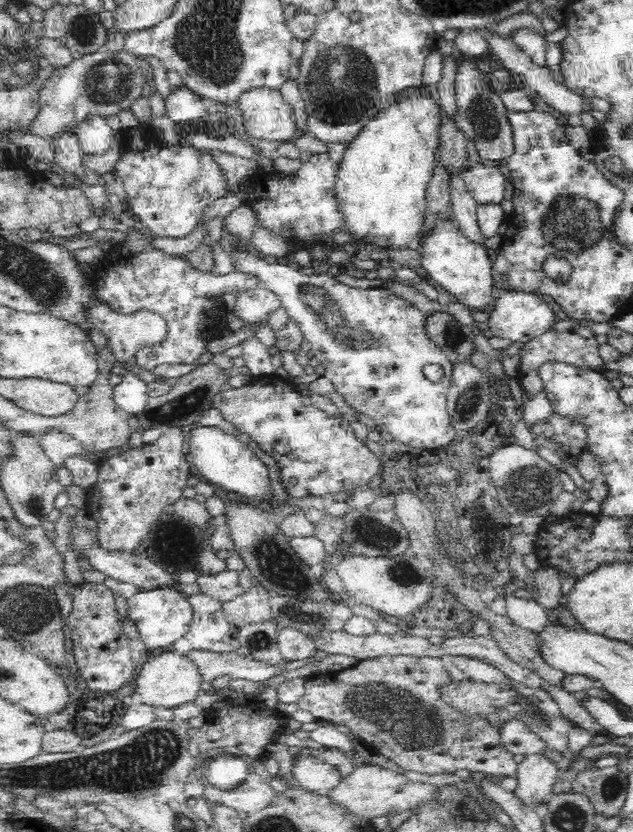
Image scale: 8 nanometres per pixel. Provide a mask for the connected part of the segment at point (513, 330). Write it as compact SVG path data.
M498 290L498 299L489 312L488 324L485 328L493 332L493 336L510 340L510 342L528 342L551 327L556 313L538 294L521 290Z

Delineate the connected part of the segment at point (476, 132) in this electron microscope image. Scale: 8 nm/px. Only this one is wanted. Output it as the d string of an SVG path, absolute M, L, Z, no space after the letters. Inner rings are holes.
M458 58L456 70L456 112L454 120L457 127L474 142L481 160L501 161L505 163L514 154L513 126L508 117L509 110L505 107L501 95L493 89L488 75L478 70L474 60Z

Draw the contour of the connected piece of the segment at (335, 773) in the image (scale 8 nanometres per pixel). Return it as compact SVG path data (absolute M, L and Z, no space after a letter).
M312 753L298 754L293 760L291 771L294 780L304 790L326 796L343 779L337 766L322 761Z

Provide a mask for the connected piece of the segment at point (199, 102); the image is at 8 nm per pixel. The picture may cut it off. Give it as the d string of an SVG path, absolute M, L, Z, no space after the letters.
M180 86L172 89L165 98L167 121L182 125L184 121L199 119L207 116L206 100L190 92L188 88Z

